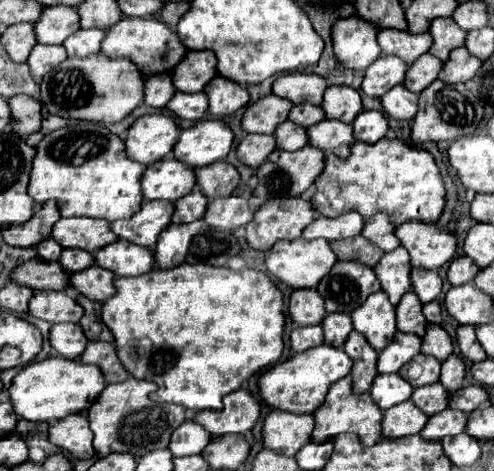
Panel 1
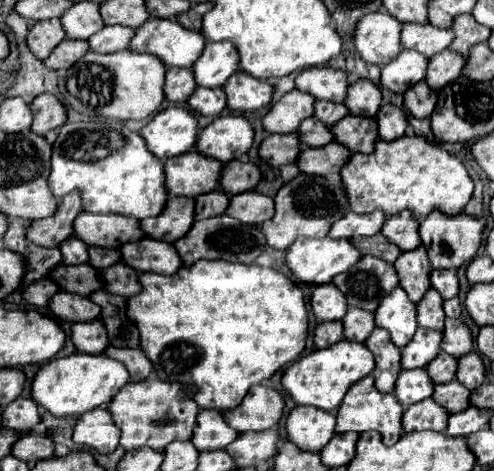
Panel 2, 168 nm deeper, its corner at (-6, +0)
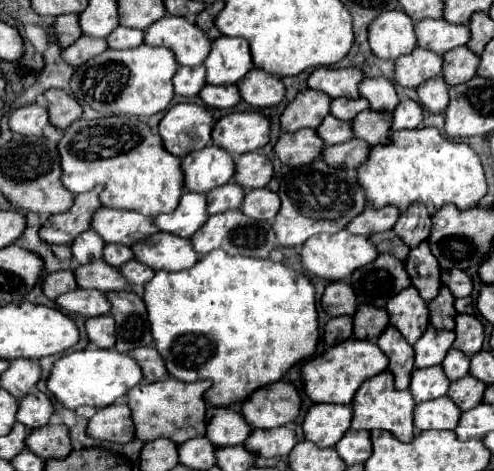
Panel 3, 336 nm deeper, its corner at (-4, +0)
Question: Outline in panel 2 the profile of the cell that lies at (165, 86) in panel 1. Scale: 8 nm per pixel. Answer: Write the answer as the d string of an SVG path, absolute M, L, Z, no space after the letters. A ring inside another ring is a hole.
M169 68L165 78L165 98L171 102L185 102L197 88L191 68Z

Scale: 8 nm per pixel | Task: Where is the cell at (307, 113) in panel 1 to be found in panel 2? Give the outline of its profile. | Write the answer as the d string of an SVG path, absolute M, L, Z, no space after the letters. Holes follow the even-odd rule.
M317 100L315 102L315 116L319 120L323 120L327 126L337 124L347 114L349 114L349 108L343 102L329 102L329 100Z

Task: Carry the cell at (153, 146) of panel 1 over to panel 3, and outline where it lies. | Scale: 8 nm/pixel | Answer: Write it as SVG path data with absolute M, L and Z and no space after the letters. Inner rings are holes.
M175 104L157 126L165 150L173 156L185 156L211 142L213 118L205 106Z

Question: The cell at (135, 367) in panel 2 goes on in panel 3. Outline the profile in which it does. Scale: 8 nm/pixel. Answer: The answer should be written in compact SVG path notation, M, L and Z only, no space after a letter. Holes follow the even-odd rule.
M145 346L145 348L135 348L129 352L131 358L137 360L137 364L141 366L143 370L143 378L147 382L157 382L161 380L167 370L165 370L165 364L163 364L163 358L159 356L159 352L153 348L153 346Z

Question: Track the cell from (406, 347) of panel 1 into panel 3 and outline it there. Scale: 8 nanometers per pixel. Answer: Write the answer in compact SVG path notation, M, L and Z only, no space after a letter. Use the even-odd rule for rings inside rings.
M429 326L421 340L417 340L415 348L415 368L427 368L441 364L447 350L451 348L455 334L451 330L435 330Z

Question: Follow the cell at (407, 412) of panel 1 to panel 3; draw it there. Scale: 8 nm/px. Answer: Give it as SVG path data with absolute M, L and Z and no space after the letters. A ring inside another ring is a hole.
M443 396L437 400L417 404L413 424L417 430L429 430L429 428L453 430L459 422L459 416L461 410L447 396Z

